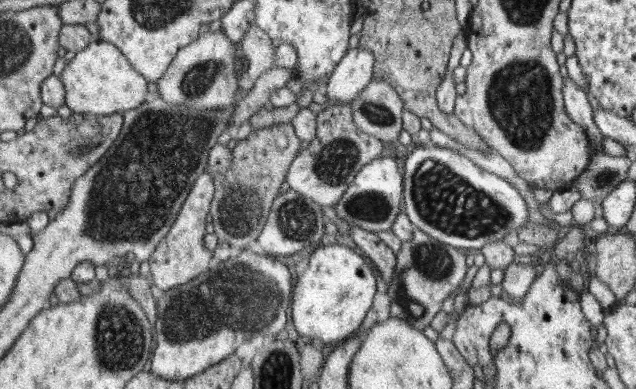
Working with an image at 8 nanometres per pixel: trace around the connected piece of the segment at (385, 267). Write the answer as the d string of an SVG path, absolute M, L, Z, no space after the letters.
M350 224L349 235L354 244L374 262L374 266L382 273L385 282L392 284L395 266L397 265L396 253L375 232L368 232L363 228Z

